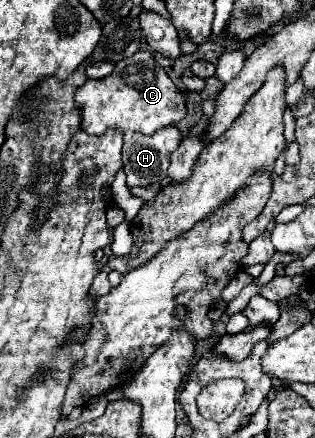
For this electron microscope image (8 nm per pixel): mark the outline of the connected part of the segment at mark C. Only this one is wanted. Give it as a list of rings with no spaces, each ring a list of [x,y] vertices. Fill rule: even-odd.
[[[147,50],[135,52],[131,58],[117,62],[111,76],[103,80],[87,80],[77,90],[77,102],[83,104],[81,128],[87,134],[103,134],[109,128],[153,134],[163,126],[177,124],[187,114],[183,94]]]

